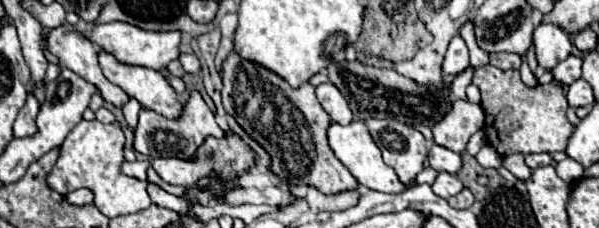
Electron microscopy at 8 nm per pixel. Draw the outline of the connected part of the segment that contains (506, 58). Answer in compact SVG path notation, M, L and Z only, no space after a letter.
M492 54L490 64L496 66L496 68L514 68L514 70L518 70L522 60L520 60L518 54Z

